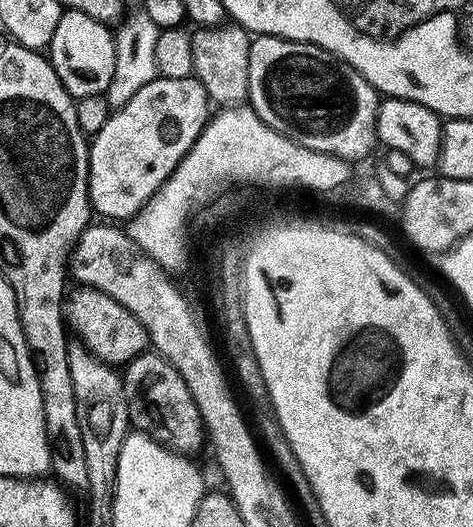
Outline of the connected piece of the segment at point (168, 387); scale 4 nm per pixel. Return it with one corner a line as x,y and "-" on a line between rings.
155,352
139,354
133,362
123,367
126,404
129,405
129,420
141,434
148,434
175,454
195,455
200,445
205,445
206,431
200,419
194,396
186,388
186,380
162,357

